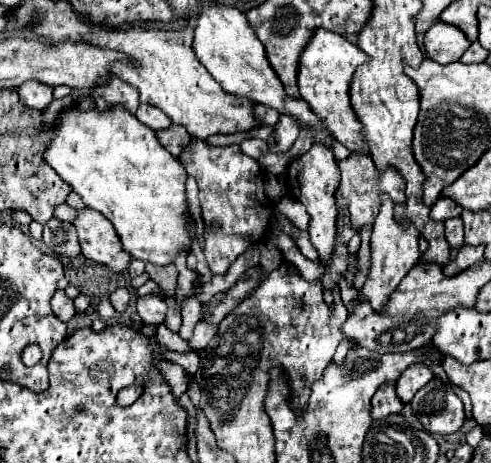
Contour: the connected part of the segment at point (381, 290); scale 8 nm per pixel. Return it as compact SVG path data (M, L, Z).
M388 195L382 197L382 209L374 221L374 229L372 229L372 267L368 273L368 281L362 289L362 299L370 303L370 307L374 311L382 311L384 303L388 301L390 293L394 293L394 289L400 285L402 277L406 277L406 273L418 263L420 259L420 251L418 251L418 229L414 229L414 225L408 223L398 223L394 219L394 203L390 201Z

